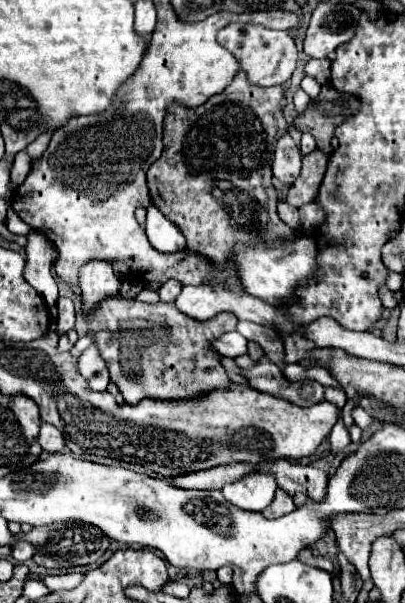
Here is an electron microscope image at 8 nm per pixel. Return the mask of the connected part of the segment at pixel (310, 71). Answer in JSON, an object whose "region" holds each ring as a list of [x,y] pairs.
{"region":[[[328,58],[316,59],[316,62],[308,62],[305,65],[305,75],[315,77],[321,85],[329,83],[331,61]]]}

